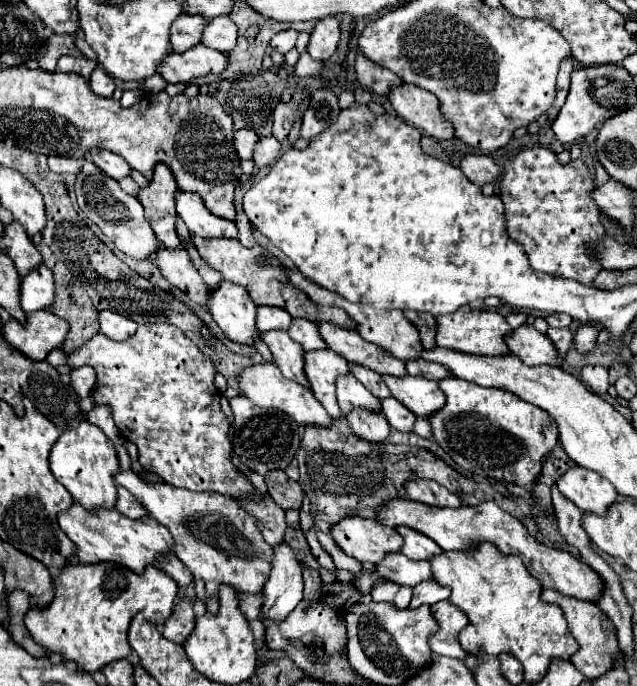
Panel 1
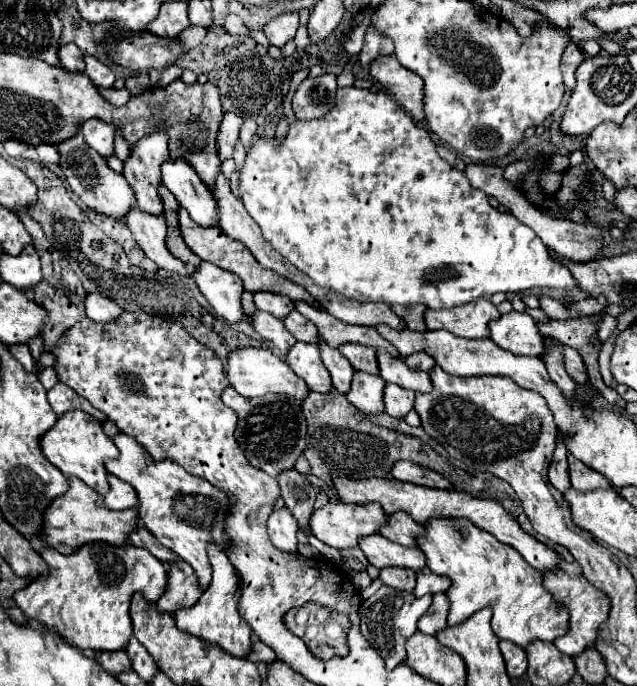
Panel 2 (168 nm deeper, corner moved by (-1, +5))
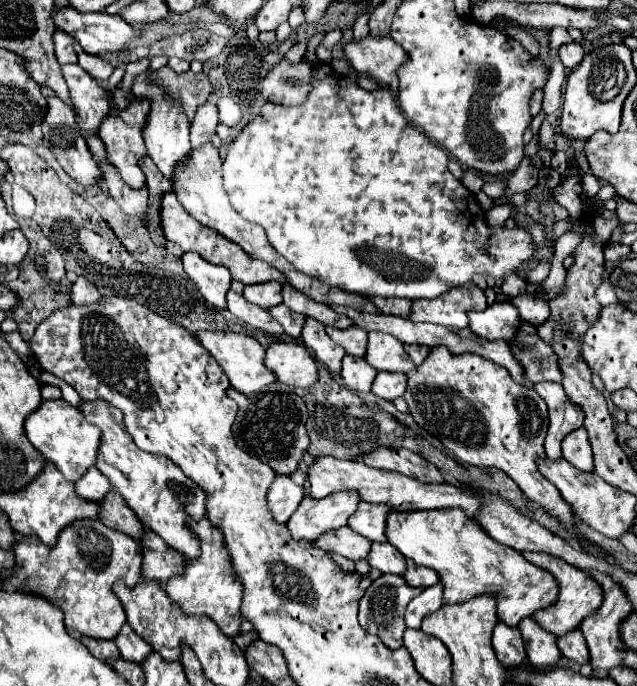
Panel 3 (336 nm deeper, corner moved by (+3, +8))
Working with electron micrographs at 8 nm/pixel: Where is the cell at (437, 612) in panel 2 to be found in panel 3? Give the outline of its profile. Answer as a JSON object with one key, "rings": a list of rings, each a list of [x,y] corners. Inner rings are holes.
{"rings":[[[434,584],[428,586],[426,590],[422,590],[420,596],[416,596],[406,612],[404,612],[404,620],[406,620],[406,628],[420,628],[422,618],[436,612],[442,606],[442,584]]]}

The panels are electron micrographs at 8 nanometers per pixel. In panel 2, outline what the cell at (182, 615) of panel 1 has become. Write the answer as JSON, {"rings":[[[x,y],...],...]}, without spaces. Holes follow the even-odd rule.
{"rings":[[[176,561],[168,567],[168,589],[166,595],[156,601],[156,607],[160,613],[174,615],[178,609],[192,607],[200,595],[202,589],[192,567],[184,561]]]}

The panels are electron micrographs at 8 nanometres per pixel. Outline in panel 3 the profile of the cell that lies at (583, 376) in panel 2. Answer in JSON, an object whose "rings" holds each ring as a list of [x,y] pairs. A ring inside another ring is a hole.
{"rings":[[[520,318],[520,328],[516,332],[516,340],[510,340],[510,350],[514,354],[514,358],[522,364],[526,380],[530,384],[536,382],[560,382],[562,380],[562,372],[558,368],[558,360],[556,354],[552,352],[552,348],[548,344],[544,344],[544,340],[536,334],[536,328]]]}

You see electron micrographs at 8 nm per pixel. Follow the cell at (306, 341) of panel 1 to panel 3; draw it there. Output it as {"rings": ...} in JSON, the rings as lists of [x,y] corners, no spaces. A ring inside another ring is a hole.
{"rings":[[[278,304],[278,306],[270,308],[268,312],[270,312],[272,318],[276,318],[276,320],[282,324],[282,328],[284,328],[284,332],[286,332],[288,336],[292,336],[292,338],[296,338],[296,340],[300,338],[300,334],[302,334],[302,324],[304,324],[304,316],[302,316],[302,314],[292,312],[292,310],[286,308],[284,304]]]}

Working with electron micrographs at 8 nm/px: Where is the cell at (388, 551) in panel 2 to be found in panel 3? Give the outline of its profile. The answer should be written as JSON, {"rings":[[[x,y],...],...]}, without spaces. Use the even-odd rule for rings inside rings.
{"rings":[[[347,525],[329,532],[324,533],[316,540],[316,546],[326,552],[335,552],[350,560],[360,560],[366,558],[370,552],[370,540],[360,536]]]}

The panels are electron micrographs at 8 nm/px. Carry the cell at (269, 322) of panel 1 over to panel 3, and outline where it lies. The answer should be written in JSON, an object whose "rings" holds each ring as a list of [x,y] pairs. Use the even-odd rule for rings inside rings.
{"rings":[[[276,280],[264,282],[264,284],[250,284],[250,286],[244,286],[244,298],[248,302],[258,304],[268,310],[268,308],[278,306],[282,302],[280,290],[282,290],[282,284]]]}

